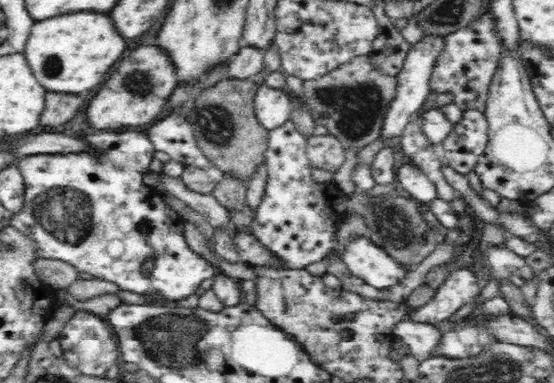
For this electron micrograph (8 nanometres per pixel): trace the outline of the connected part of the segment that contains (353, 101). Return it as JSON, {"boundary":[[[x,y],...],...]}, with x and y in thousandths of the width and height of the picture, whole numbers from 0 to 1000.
{"boundary":[[[668,144],[646,146],[628,167],[569,209],[549,211],[554,287],[572,321],[588,329],[592,350],[614,363],[623,386],[625,428],[603,452],[599,478],[628,509],[644,496],[635,465],[646,426],[643,402],[668,371],[691,355],[693,313],[718,240],[715,196],[697,193]]]}

